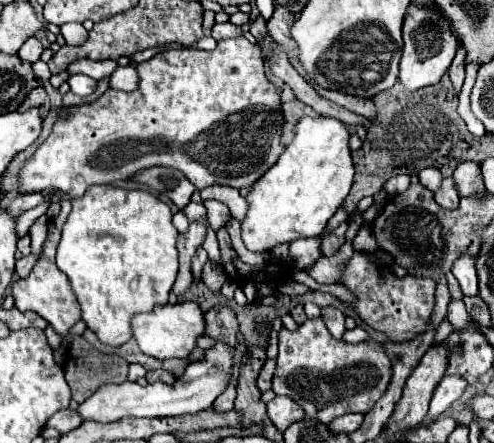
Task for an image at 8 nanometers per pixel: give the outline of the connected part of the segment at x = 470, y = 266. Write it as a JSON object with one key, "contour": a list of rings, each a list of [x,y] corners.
{"contour":[[[462,254],[454,266],[452,274],[456,276],[464,296],[478,296],[478,278],[476,278],[476,260],[468,254]]]}

